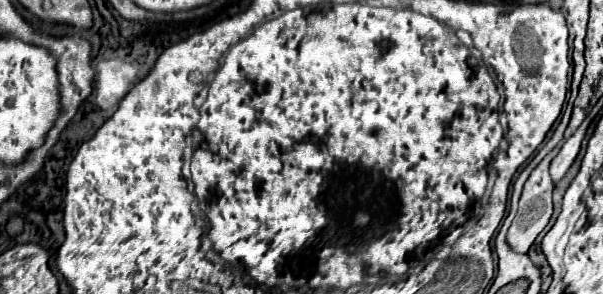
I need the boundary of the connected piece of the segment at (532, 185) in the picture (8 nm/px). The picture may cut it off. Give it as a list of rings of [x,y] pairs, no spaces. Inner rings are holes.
[[[561,144],[539,162],[539,166],[531,172],[531,176],[525,182],[519,200],[519,212],[507,232],[507,242],[513,250],[527,252],[529,246],[535,242],[535,238],[549,224],[549,218],[553,214],[551,194],[555,188],[549,178],[549,162],[555,158],[559,148]]]

